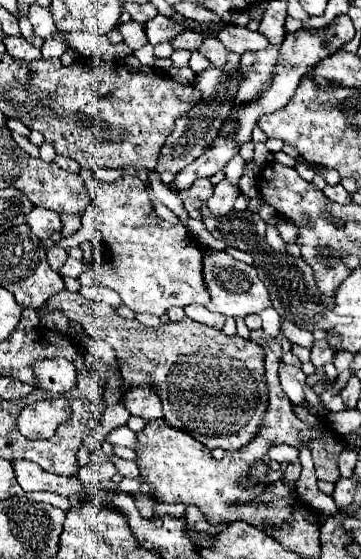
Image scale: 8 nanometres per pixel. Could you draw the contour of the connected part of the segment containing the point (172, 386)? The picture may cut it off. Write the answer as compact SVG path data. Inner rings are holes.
M62 290L62 292L58 292L56 296L50 296L48 298L48 304L44 304L46 308L50 308L50 310L60 310L68 320L72 320L72 322L78 322L92 338L102 338L102 340L106 340L108 344L112 344L112 348L116 350L116 356L118 356L118 364L120 364L120 372L122 372L122 378L124 378L124 382L126 384L130 384L130 386L134 386L134 384L142 384L142 382L146 382L146 380L150 380L154 386L156 386L156 390L158 390L158 396L160 396L160 400L162 400L162 406L164 406L164 420L168 422L168 424L172 424L174 428L178 428L178 430L184 430L184 432L188 432L190 436L194 436L198 442L202 442L208 450L214 450L214 448L224 448L224 450L240 450L242 446L246 446L254 436L256 436L256 432L260 430L260 424L262 424L262 416L264 416L264 412L266 412L266 406L268 406L268 396L266 396L266 378L264 378L264 348L260 346L260 344L254 344L254 342L250 342L250 340L244 340L244 338L240 338L240 336L224 336L220 330L214 330L214 328L208 328L208 326L204 326L204 324L198 324L198 322L194 322L194 320L190 320L190 318L184 318L184 320L180 320L180 322L166 322L166 324L162 324L160 328L146 328L146 326L142 326L138 320L124 320L124 318L120 318L114 310L112 310L112 306L108 306L108 304L102 304L102 302L106 302L108 300L108 292L114 292L116 296L118 294L115 291L103 291L103 295L94 295L94 298L97 298L100 302L92 302L92 300L86 300L80 292L68 292L68 290Z

